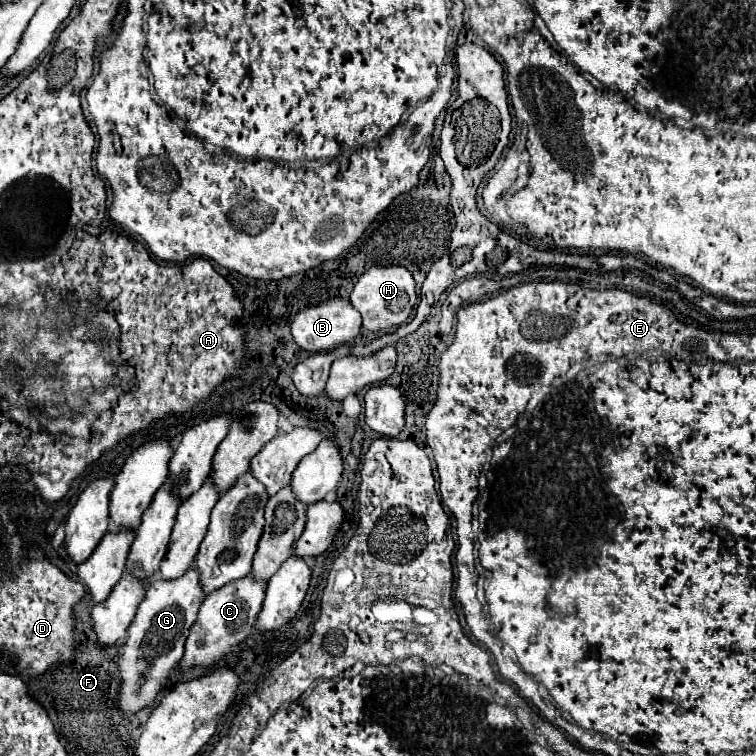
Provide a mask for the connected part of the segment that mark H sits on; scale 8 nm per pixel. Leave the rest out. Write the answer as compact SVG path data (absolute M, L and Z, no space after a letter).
M399 265L391 267L371 267L367 273L363 273L351 291L351 305L361 313L363 317L363 329L367 331L383 331L389 327L403 325L413 307L417 303L415 293L415 279L413 275Z

